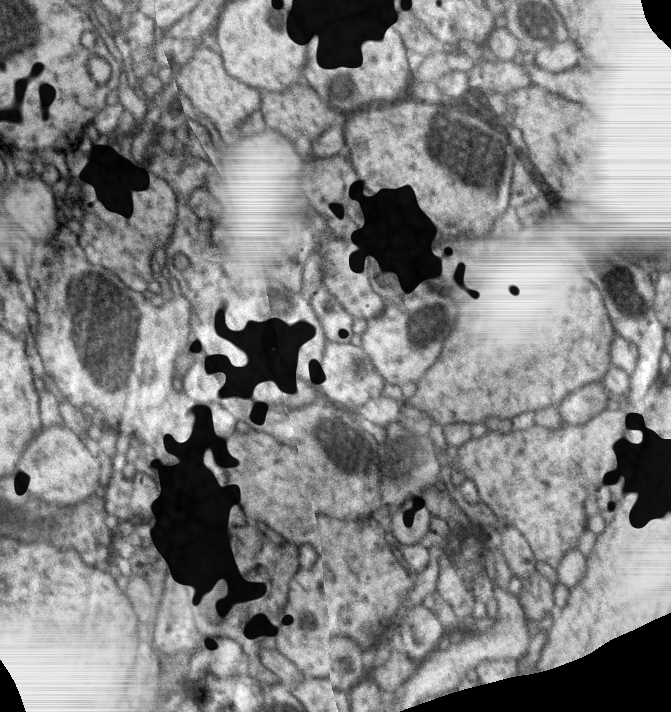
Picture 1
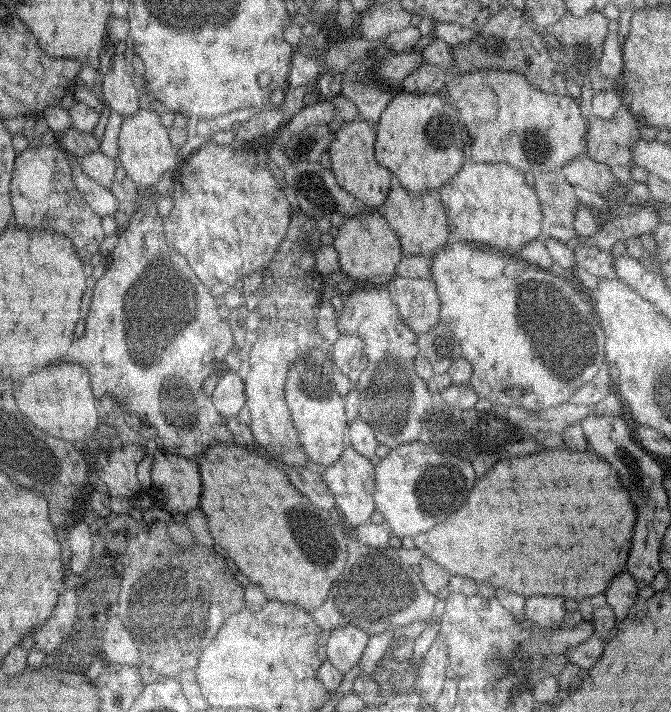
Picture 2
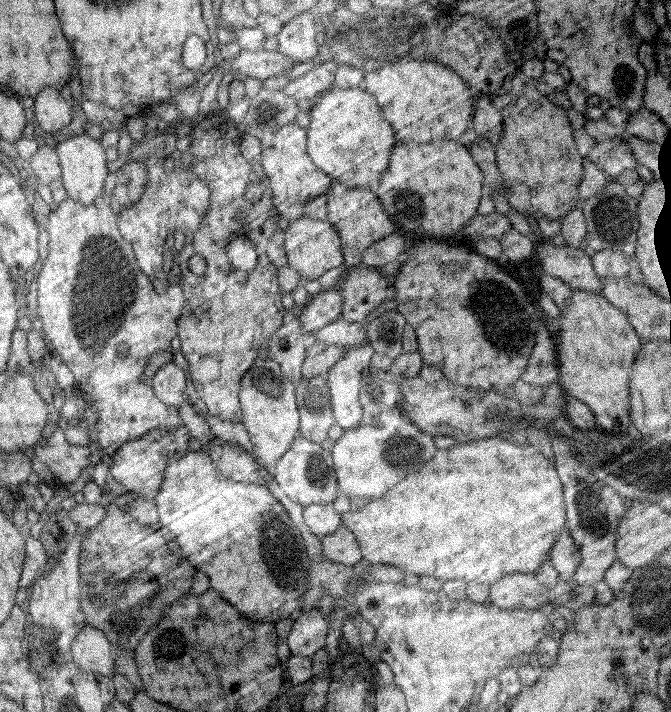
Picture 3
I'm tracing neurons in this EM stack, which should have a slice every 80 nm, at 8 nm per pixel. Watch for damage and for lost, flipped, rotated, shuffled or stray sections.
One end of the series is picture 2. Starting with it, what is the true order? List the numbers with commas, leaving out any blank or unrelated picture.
2, 1, 3

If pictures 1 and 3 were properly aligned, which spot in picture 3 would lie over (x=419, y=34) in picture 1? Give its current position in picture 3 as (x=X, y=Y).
(x=499, y=187)

